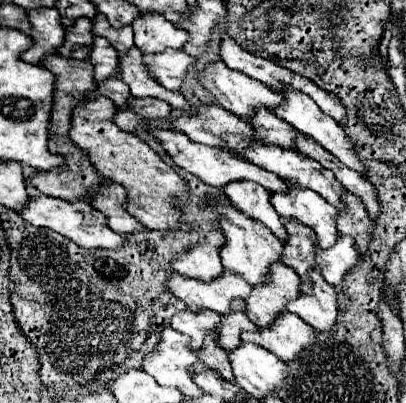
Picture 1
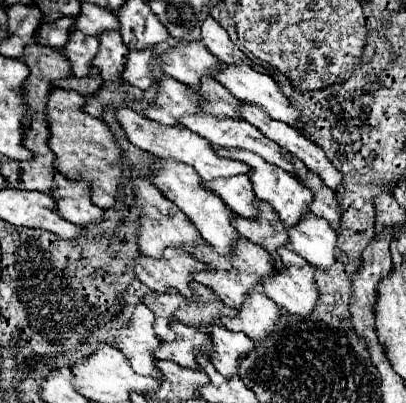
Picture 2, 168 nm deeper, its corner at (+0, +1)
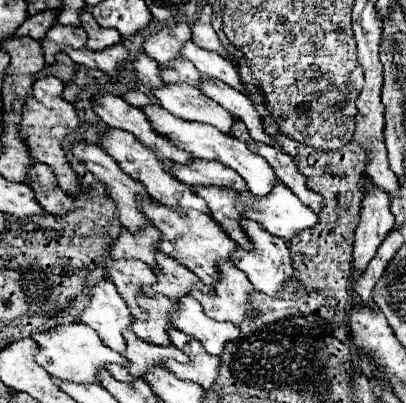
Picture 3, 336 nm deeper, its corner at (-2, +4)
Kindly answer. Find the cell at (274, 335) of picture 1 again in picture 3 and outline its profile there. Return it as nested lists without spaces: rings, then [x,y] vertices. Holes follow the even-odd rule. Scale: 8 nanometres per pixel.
[[[231,262],[221,264],[221,280],[217,280],[217,288],[205,294],[201,290],[191,290],[191,294],[203,306],[203,312],[215,320],[233,322],[235,326],[249,314],[247,298],[253,290],[253,284],[247,276],[237,270]]]

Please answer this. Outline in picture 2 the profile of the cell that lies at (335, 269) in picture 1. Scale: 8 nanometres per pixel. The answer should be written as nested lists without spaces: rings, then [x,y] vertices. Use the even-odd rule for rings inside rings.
[[[307,215],[289,229],[289,247],[321,271],[335,263],[335,243],[337,231],[315,215]]]

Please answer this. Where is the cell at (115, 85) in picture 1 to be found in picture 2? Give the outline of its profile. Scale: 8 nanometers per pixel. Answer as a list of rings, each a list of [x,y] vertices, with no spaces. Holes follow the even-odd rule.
[[[93,67],[91,73],[85,79],[77,79],[77,77],[69,77],[69,79],[59,79],[53,83],[55,87],[63,87],[63,89],[75,89],[81,95],[95,95],[101,87],[103,87],[103,77],[99,77],[97,69]]]

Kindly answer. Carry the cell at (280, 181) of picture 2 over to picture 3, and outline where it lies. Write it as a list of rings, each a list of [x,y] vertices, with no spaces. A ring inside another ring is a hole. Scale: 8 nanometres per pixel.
[[[147,104],[143,108],[143,112],[149,118],[149,122],[153,124],[153,130],[157,130],[157,134],[165,136],[169,142],[177,144],[177,148],[181,148],[181,150],[185,150],[185,152],[189,152],[193,156],[199,156],[203,160],[217,160],[217,162],[229,166],[231,170],[235,170],[245,180],[247,190],[253,192],[255,196],[269,194],[269,190],[277,182],[277,176],[275,176],[273,168],[269,168],[269,164],[261,156],[253,154],[241,140],[235,140],[233,136],[223,134],[213,126],[199,124],[199,122],[185,122],[185,120],[181,120],[177,116],[171,116],[171,112],[165,112],[165,108],[161,108],[159,104],[153,104],[153,106]]]

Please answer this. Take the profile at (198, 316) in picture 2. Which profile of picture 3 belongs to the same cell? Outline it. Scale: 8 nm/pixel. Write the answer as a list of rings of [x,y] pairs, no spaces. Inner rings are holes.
[[[155,252],[155,260],[157,260],[157,284],[149,286],[145,292],[147,296],[155,296],[155,294],[165,294],[171,300],[179,300],[181,296],[189,294],[193,288],[207,292],[205,284],[201,284],[201,280],[197,280],[197,276],[185,268],[183,264],[177,264],[177,260],[173,260],[171,256],[165,256],[163,252]]]

